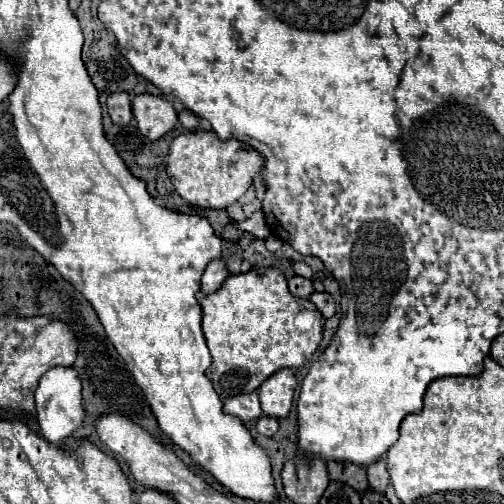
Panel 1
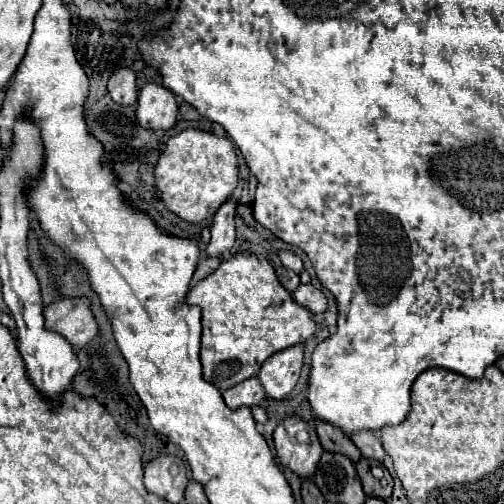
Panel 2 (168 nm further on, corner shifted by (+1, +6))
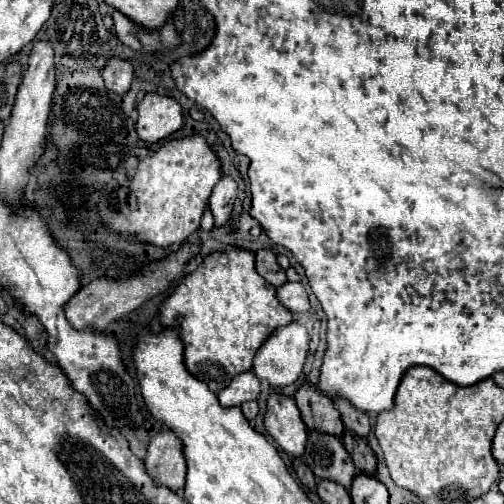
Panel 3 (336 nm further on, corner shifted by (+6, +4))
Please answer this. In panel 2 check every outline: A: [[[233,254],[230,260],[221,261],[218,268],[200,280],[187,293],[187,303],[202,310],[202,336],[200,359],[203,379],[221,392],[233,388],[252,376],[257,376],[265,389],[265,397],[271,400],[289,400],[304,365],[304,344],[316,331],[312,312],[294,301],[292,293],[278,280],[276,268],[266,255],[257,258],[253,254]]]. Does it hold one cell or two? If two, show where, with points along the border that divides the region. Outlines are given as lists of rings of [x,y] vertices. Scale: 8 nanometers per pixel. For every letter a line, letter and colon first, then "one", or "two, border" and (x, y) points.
A: two, border (303, 345), (293, 345), (273, 353), (262, 364), (257, 376)

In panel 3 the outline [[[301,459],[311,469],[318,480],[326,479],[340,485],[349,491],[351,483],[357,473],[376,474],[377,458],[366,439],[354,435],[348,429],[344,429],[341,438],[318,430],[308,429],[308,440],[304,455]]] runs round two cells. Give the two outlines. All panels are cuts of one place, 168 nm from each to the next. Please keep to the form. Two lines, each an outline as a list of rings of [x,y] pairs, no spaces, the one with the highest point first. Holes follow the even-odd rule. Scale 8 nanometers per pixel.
[[[308,429],[308,440],[301,459],[308,464],[318,480],[340,483],[346,491],[349,491],[357,475],[357,468],[341,438],[330,433]]]
[[[344,429],[341,437],[346,451],[350,453],[352,461],[357,468],[357,473],[376,474],[377,458],[366,439],[354,435],[348,429]]]

